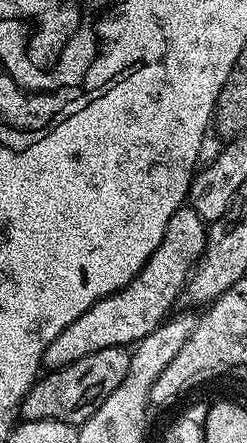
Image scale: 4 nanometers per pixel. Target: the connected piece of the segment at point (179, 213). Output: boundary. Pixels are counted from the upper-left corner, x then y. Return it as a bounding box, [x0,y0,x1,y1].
[43,205,208,369]

